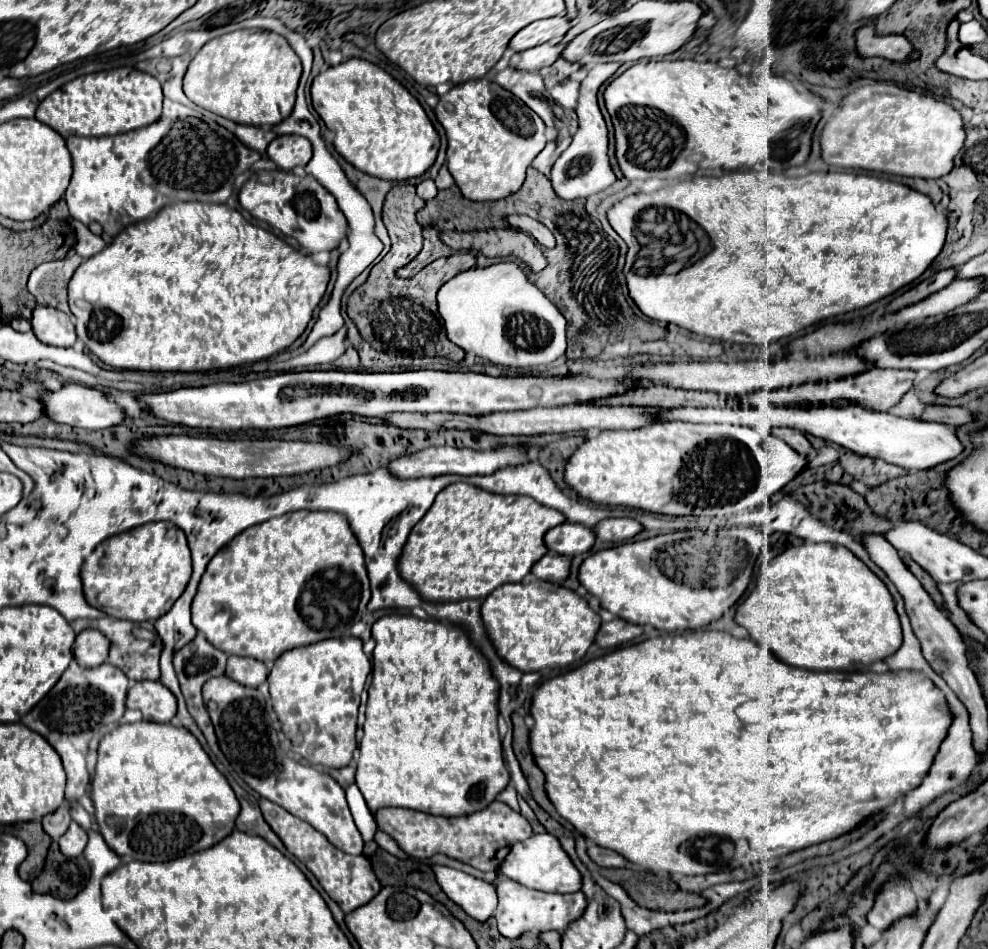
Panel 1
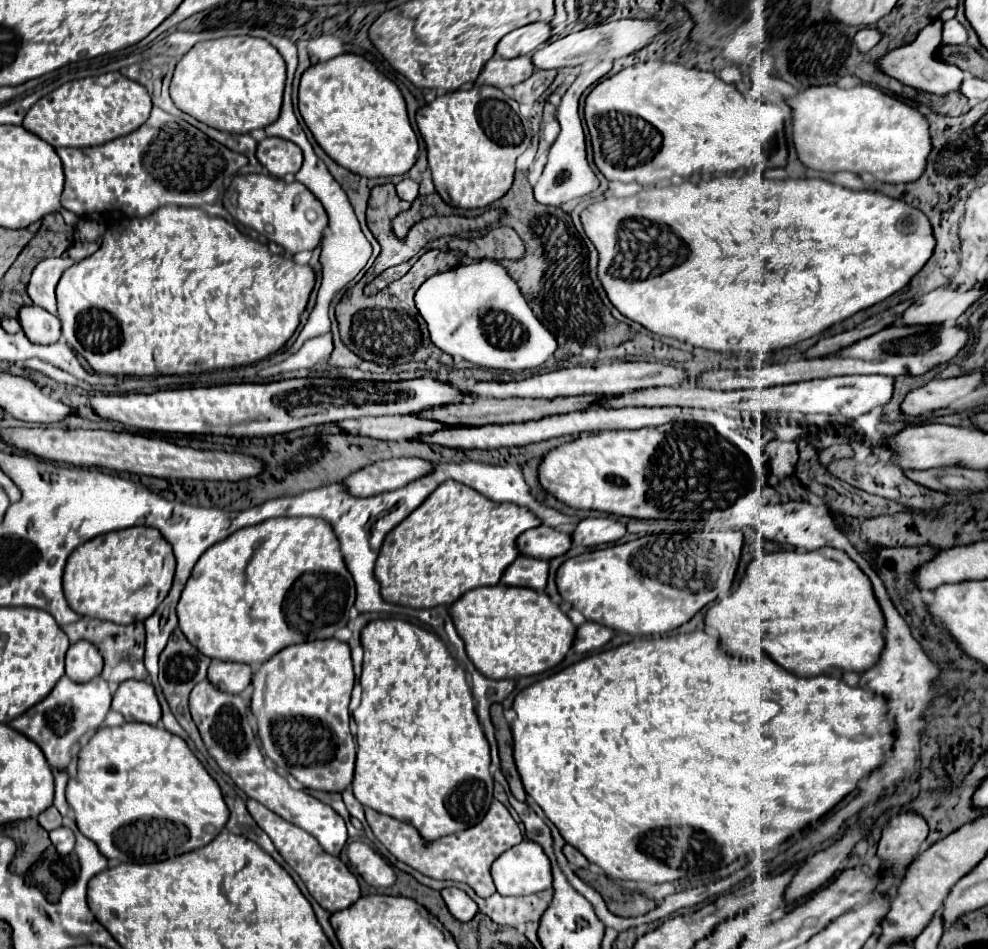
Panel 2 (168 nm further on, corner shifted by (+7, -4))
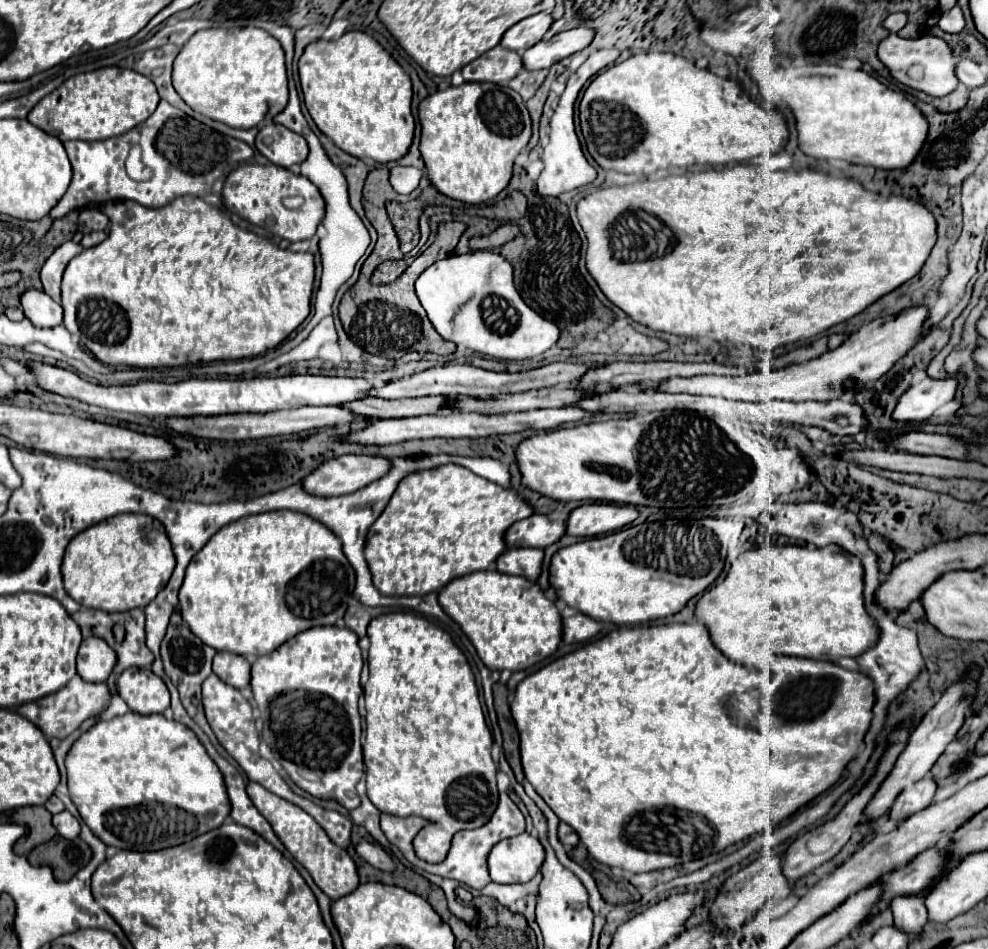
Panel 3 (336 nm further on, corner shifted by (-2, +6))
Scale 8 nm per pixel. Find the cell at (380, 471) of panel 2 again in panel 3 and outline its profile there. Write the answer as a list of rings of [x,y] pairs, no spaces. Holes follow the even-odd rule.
[[[347,454],[321,464],[303,480],[305,490],[321,496],[341,496],[361,490],[371,482],[383,478],[393,468],[389,458]]]

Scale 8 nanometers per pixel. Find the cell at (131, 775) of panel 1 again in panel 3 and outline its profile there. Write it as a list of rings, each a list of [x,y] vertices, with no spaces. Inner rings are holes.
[[[135,714],[99,720],[69,750],[65,758],[67,786],[83,822],[107,844],[119,850],[151,852],[191,842],[199,834],[215,830],[229,816],[231,802],[223,774],[209,758],[199,738],[187,726],[167,720],[163,714]]]

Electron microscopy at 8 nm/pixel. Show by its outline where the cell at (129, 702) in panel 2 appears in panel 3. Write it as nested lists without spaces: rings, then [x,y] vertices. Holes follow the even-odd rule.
[[[129,668],[117,680],[117,693],[107,711],[111,711],[113,713],[111,718],[115,718],[125,716],[127,712],[163,714],[167,708],[169,690],[165,682],[159,676],[155,676],[149,668]]]

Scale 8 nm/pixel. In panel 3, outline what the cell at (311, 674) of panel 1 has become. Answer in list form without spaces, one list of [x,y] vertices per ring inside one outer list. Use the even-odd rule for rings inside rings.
[[[325,626],[325,628],[313,628],[313,630],[305,630],[301,634],[297,634],[297,638],[291,638],[289,642],[285,642],[283,646],[279,646],[277,650],[273,650],[271,654],[259,656],[257,662],[251,668],[251,688],[253,688],[253,696],[255,702],[259,706],[261,718],[263,718],[263,740],[269,744],[269,748],[273,752],[277,752],[279,756],[279,764],[287,770],[289,778],[303,788],[305,792],[309,792],[315,798],[331,798],[337,800],[341,806],[355,810],[361,800],[355,792],[357,782],[363,778],[365,774],[365,764],[363,764],[363,750],[361,750],[361,716],[357,712],[357,700],[361,696],[361,686],[359,686],[359,674],[361,674],[361,666],[363,666],[363,658],[361,658],[361,648],[357,644],[357,634],[349,628],[337,628],[337,626]]]

